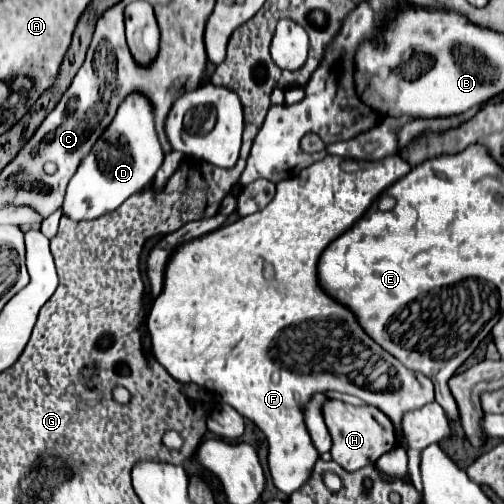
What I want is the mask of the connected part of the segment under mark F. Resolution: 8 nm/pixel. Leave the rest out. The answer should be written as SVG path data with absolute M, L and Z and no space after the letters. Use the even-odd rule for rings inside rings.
M398 153L380 161L364 161L356 173L346 173L342 163L342 157L324 157L298 177L280 181L276 197L266 209L182 245L168 263L164 291L154 299L148 315L148 333L156 361L176 381L206 387L264 431L270 443L269 473L278 491L286 495L306 483L318 459L318 451L302 421L302 407L314 393L340 391L356 395L394 419L394 427L400 425L406 411L434 401L432 381L406 369L394 355L386 353L360 327L358 317L320 287L318 261L324 249L352 229L378 195L412 169Z

